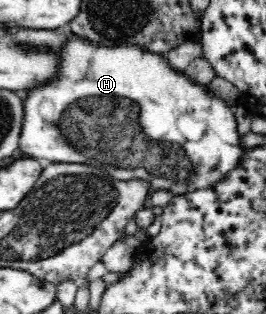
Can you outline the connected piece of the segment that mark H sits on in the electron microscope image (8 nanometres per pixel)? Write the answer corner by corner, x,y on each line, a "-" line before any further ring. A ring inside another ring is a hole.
77,36
69,39
58,52
60,65
57,76
47,84
35,85
28,90
27,97
23,100
24,117
18,141
19,152
44,163
85,163
100,168
117,180
129,181
131,178
138,178
148,182
152,190
170,190
174,196
183,196
183,194
187,194
191,190
199,190
199,188
211,188
241,164
241,157
247,154
248,148
241,147
243,146
241,138
244,135
237,131
235,112
231,110
225,100
215,97
207,89
207,86
196,84
186,78
183,71
178,72
171,67
169,61
160,53
140,46
93,46
91,42
93,42
91,39

